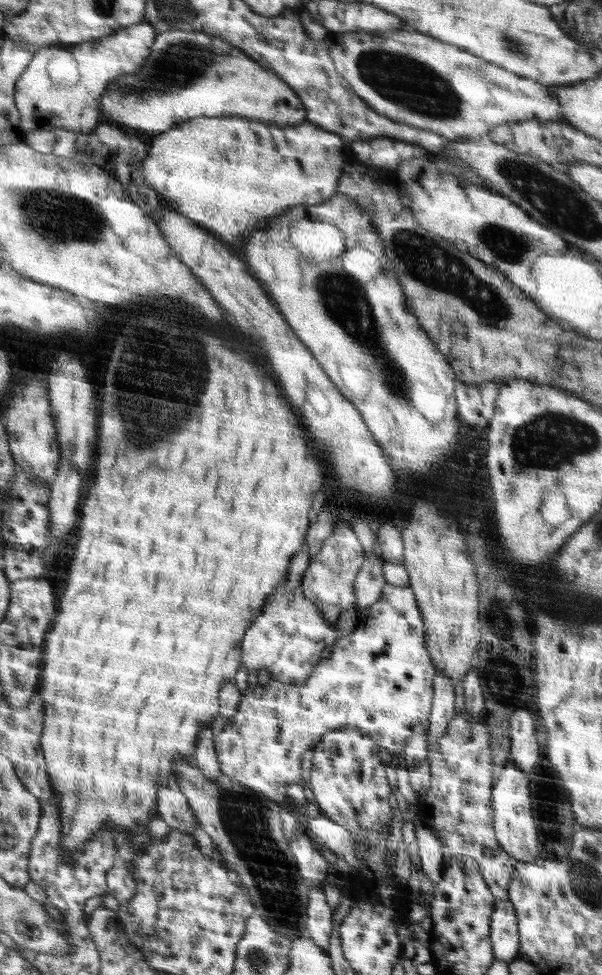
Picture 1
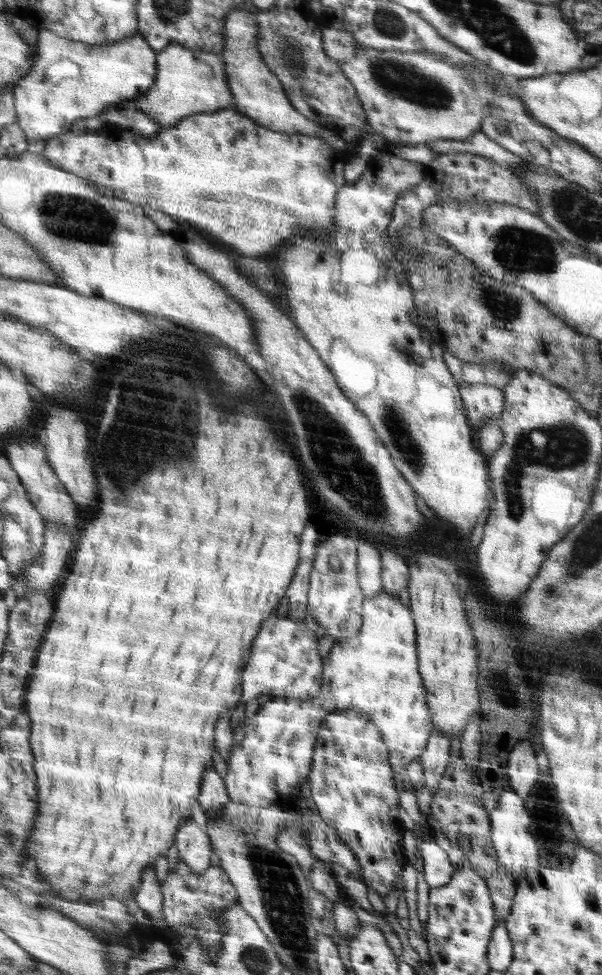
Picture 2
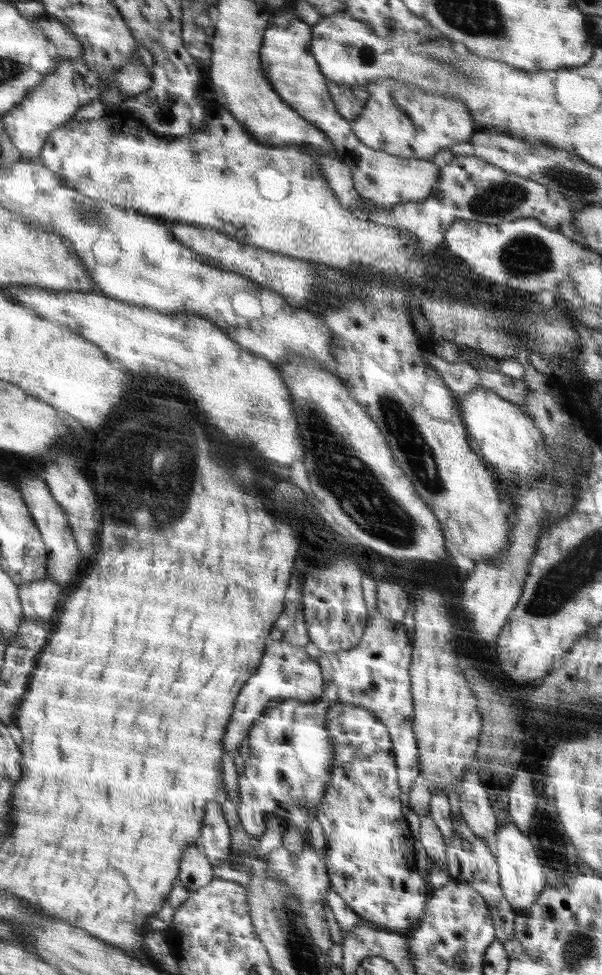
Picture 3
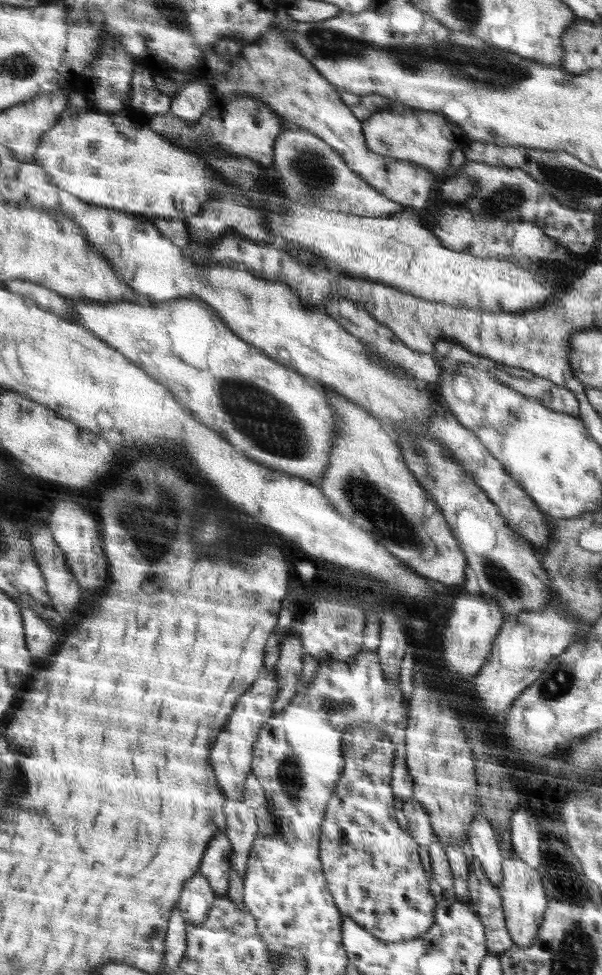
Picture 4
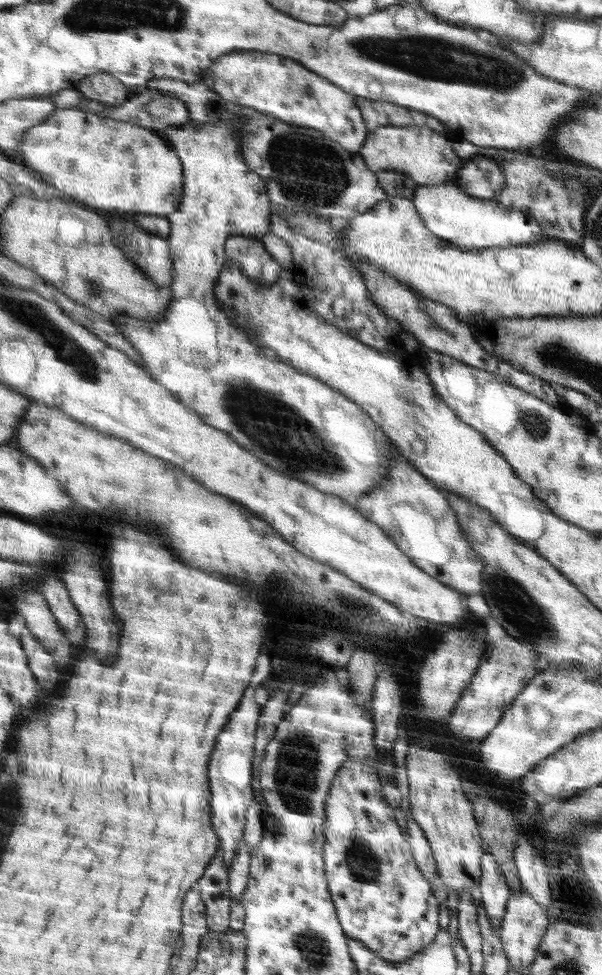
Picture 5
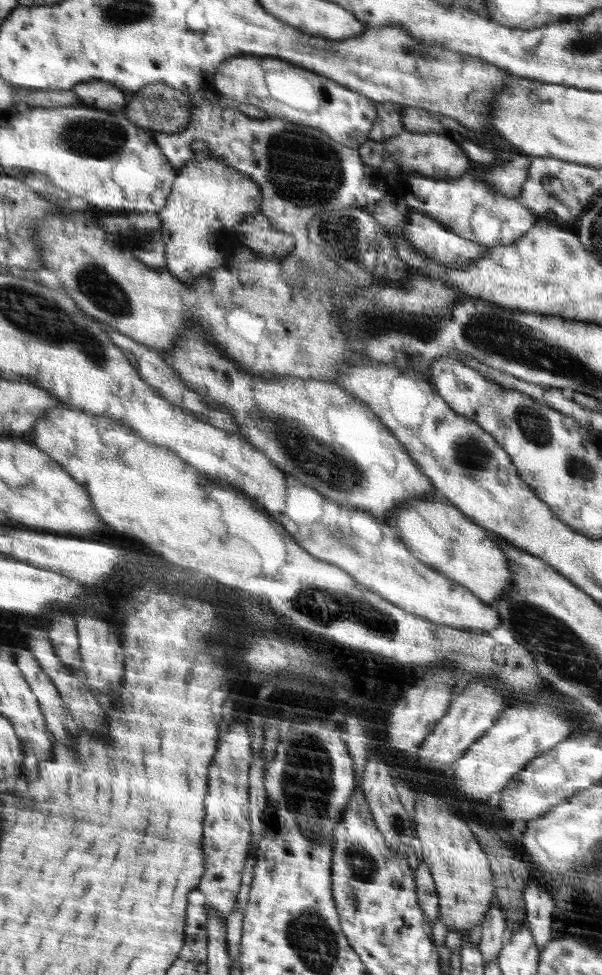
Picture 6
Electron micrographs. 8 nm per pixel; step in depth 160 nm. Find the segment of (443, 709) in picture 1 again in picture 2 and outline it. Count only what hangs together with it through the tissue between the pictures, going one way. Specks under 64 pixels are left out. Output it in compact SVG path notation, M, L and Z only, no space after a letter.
M433 729L425 752L420 756L420 765L425 776L425 787L435 794L450 758L450 739Z

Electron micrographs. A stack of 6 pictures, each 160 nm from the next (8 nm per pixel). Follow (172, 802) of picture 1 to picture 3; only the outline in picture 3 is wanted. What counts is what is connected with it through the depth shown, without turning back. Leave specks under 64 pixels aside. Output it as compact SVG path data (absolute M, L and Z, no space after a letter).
M200 843L193 844L185 848L181 861L178 880L190 894L196 890L201 890L208 886L215 875L212 874L212 864L209 863L209 857L205 851L200 849Z

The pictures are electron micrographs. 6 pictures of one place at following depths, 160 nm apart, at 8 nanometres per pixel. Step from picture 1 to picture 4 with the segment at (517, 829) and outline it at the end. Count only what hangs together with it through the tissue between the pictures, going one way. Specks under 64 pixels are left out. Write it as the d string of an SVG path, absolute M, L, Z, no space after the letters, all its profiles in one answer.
M511 850L509 858L503 859L502 872L503 881L498 891L501 895L501 904L504 906L505 924L508 926L513 944L520 948L528 948L533 946L537 938L548 902L540 874L537 868L532 868L524 860L520 860L515 850Z

